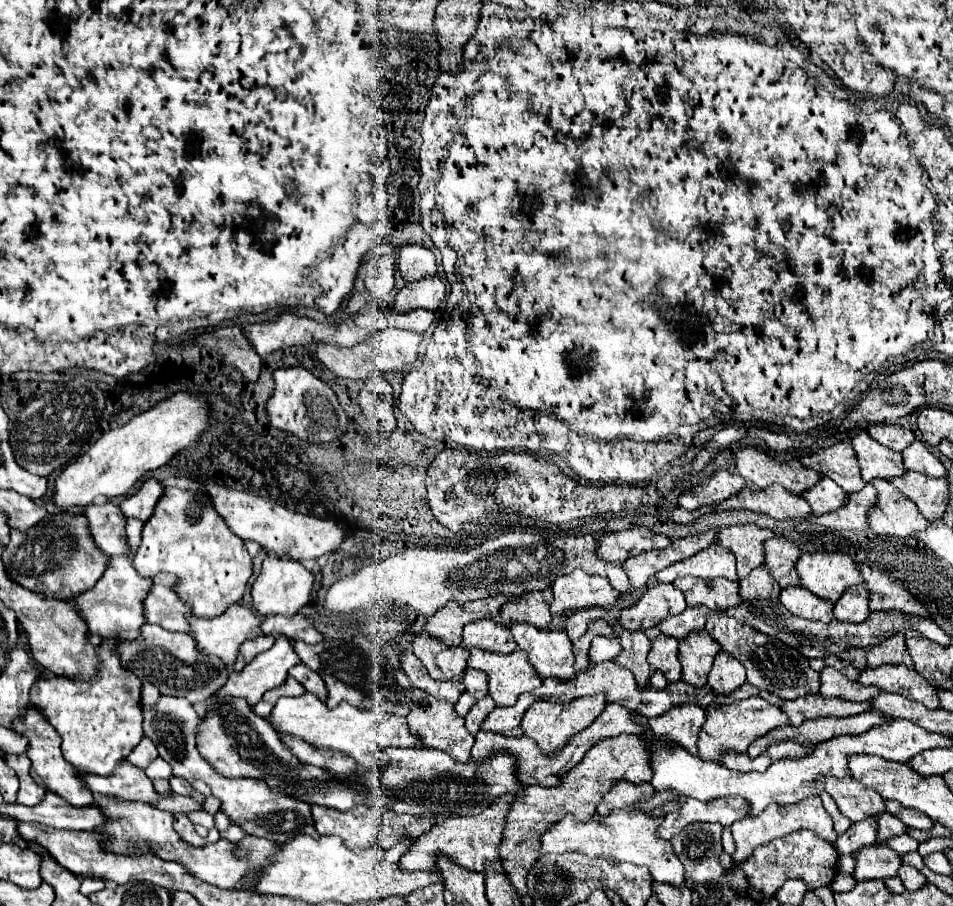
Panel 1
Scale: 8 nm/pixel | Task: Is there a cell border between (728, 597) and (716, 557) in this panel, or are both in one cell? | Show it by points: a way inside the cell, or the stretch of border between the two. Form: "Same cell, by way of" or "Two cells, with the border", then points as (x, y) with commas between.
Two cells, with the border (672, 583), (674, 582), (674, 580), (677, 580), (678, 578), (688, 576), (703, 579), (714, 579), (722, 577), (727, 578), (728, 580), (738, 581)

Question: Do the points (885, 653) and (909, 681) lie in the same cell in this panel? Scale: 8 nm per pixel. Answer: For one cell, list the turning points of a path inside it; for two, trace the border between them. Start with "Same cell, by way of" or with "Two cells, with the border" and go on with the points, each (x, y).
Two cells, with the border (867, 667), (877, 668), (878, 666), (883, 666), (886, 664), (906, 665), (909, 667), (913, 667)

